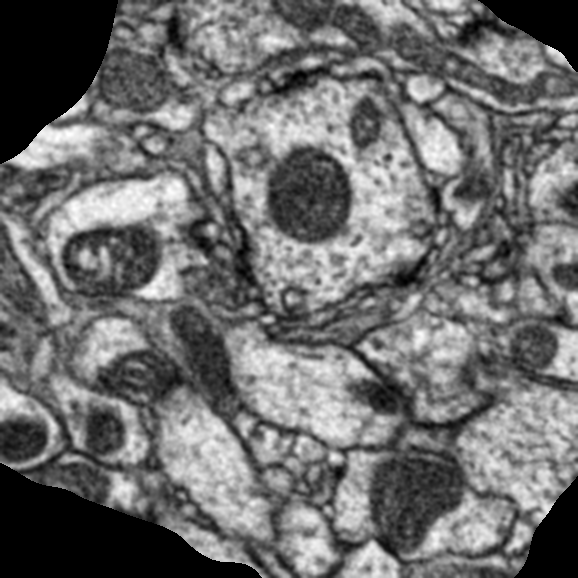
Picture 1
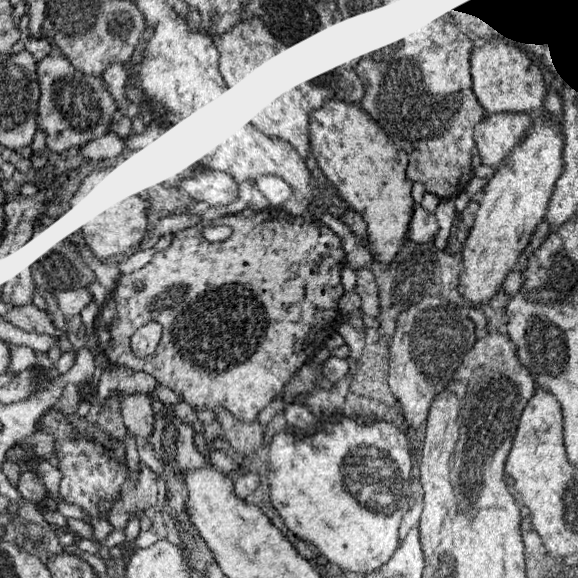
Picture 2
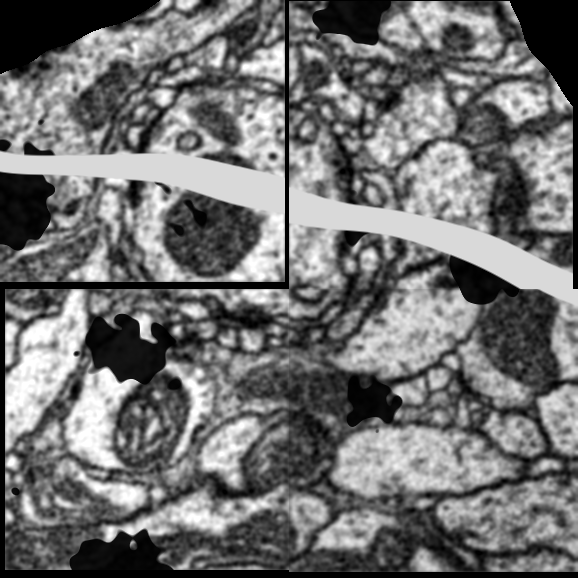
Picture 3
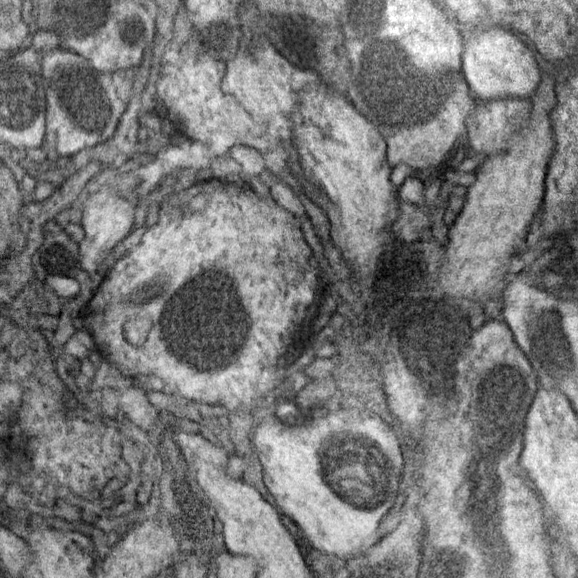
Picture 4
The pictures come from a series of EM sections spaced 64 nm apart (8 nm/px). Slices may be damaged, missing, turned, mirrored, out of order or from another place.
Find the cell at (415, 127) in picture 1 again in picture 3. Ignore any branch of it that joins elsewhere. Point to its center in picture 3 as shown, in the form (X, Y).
(280, 63)

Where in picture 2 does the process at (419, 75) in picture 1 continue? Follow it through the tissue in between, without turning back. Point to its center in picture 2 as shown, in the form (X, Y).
(71, 303)

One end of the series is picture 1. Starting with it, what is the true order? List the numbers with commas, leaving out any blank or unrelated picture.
1, 3, 4, 2

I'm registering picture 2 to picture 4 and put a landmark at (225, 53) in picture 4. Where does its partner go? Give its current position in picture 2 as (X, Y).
(217, 38)

